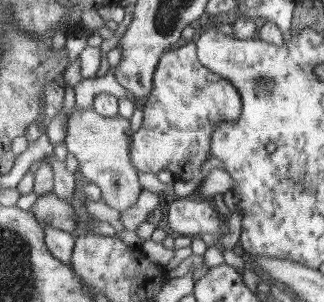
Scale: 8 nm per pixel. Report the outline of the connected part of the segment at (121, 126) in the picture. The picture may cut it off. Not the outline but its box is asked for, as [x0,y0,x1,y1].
[64,106,143,213]

